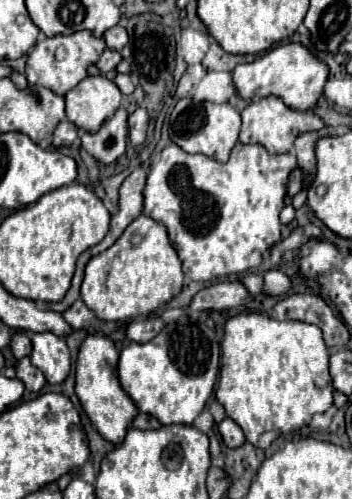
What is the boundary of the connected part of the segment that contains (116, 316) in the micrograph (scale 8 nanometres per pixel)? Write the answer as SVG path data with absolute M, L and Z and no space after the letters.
M141 214L125 228L111 248L89 260L81 284L81 300L97 318L105 322L125 322L153 314L159 306L175 298L181 286L181 260L167 238L165 226Z

